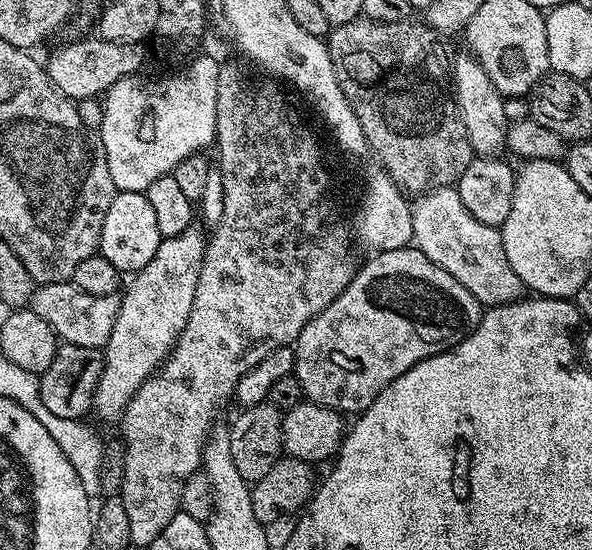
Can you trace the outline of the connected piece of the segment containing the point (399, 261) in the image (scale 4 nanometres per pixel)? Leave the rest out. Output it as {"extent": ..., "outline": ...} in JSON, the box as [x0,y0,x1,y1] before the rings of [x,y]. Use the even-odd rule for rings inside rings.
{"extent":[293,246,483,414],"outline":[[[416,246],[400,248],[399,250],[387,250],[386,252],[370,255],[370,257],[370,260],[362,268],[358,267],[354,271],[351,282],[343,290],[343,294],[339,294],[333,299],[331,306],[323,309],[314,320],[307,322],[307,326],[299,334],[293,348],[293,375],[297,377],[302,397],[310,404],[327,406],[342,414],[350,414],[349,412],[360,414],[364,412],[367,406],[371,406],[371,402],[375,402],[375,398],[379,398],[379,394],[383,390],[387,390],[387,386],[391,386],[391,382],[395,382],[395,378],[407,374],[407,370],[411,370],[411,366],[423,362],[435,354],[443,354],[447,350],[451,350],[459,342],[463,342],[463,338],[470,336],[475,330],[475,326],[479,326],[483,311],[483,306],[477,301],[475,294],[471,294],[471,290],[466,290],[460,282],[455,282],[455,278],[451,278],[451,274],[447,274],[447,270],[435,266],[435,262],[431,262],[431,258],[427,258],[427,254],[423,254]]]}

